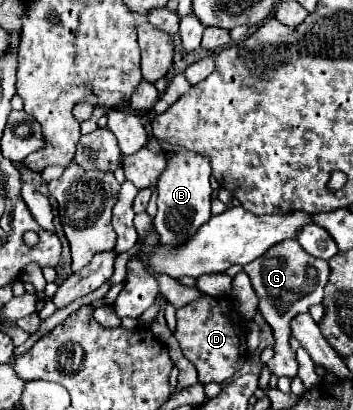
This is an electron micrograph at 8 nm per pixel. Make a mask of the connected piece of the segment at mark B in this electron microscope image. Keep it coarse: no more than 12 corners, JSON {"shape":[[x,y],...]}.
{"shape":[[163,149],[161,243],[181,243],[211,217],[211,163]]}

